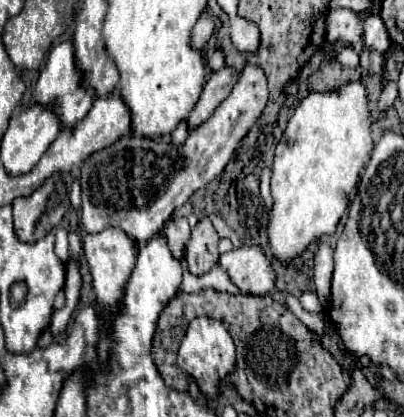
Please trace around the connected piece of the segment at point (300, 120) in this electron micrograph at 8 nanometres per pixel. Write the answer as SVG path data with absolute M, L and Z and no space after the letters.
M348 83L338 91L330 93L310 93L296 109L294 117L276 145L276 155L272 163L272 199L274 205L268 213L268 243L274 259L284 267L294 267L296 259L304 255L312 243L324 235L334 235L340 219L346 215L350 193L354 191L358 177L366 165L372 149L372 125L366 105L366 89L362 83Z

